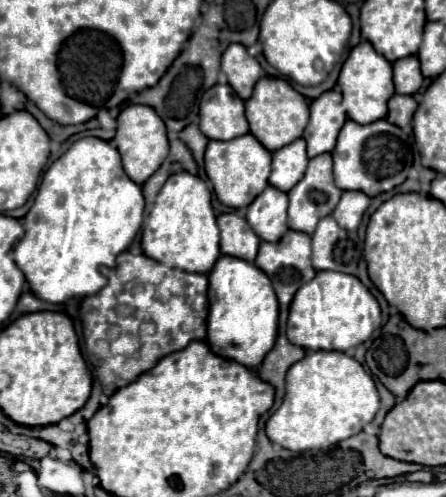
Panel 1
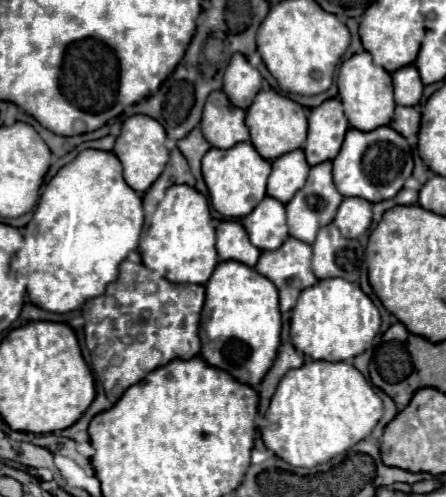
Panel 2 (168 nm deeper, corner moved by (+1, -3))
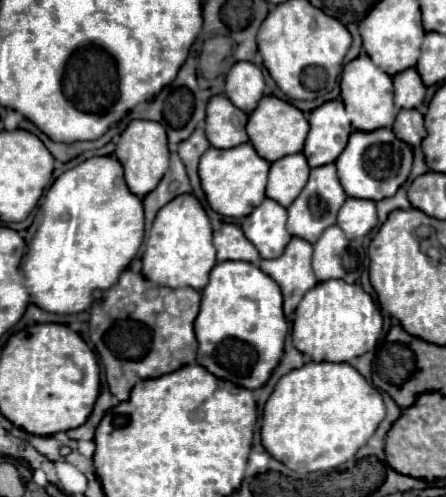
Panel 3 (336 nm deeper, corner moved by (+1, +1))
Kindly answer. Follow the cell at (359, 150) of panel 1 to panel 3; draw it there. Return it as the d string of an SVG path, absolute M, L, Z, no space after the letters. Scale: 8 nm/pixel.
M379 128L375 132L353 132L347 148L337 158L337 170L343 190L351 198L383 200L397 192L397 188L407 180L411 172L413 152L405 142L399 142L391 128Z

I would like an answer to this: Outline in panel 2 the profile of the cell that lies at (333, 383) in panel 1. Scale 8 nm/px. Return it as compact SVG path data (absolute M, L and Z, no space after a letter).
M307 360L301 368L289 370L279 382L265 414L269 426L261 430L261 436L265 446L287 464L311 468L367 438L381 416L381 398L353 364Z

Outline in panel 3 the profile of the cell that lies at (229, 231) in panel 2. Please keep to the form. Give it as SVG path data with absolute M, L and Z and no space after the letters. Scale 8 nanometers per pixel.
M223 224L221 230L217 230L213 234L213 244L217 248L217 260L245 260L251 264L257 264L259 252L255 250L255 246L251 246L251 242L247 242L245 234L241 232L241 228L237 224Z

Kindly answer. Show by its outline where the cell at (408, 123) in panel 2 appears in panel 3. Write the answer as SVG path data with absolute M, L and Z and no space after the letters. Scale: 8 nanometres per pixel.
M401 110L393 124L393 132L399 140L411 146L419 146L421 140L427 136L423 126L423 116L417 110Z

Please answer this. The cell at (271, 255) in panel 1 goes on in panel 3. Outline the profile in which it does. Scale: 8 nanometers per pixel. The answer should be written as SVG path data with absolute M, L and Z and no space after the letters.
M293 238L279 258L261 260L261 270L283 290L285 316L291 316L303 294L317 284L317 278L313 278L311 256L313 246L303 242L303 238Z

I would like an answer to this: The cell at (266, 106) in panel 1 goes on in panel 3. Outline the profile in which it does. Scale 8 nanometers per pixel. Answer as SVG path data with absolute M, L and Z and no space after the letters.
M275 96L261 98L259 106L251 112L249 124L247 124L247 134L251 138L251 144L255 146L257 154L267 162L275 162L283 156L301 152L305 146L307 132L309 132L309 122L305 118L305 114L301 110L297 110L293 104L289 104L281 98L275 98Z

